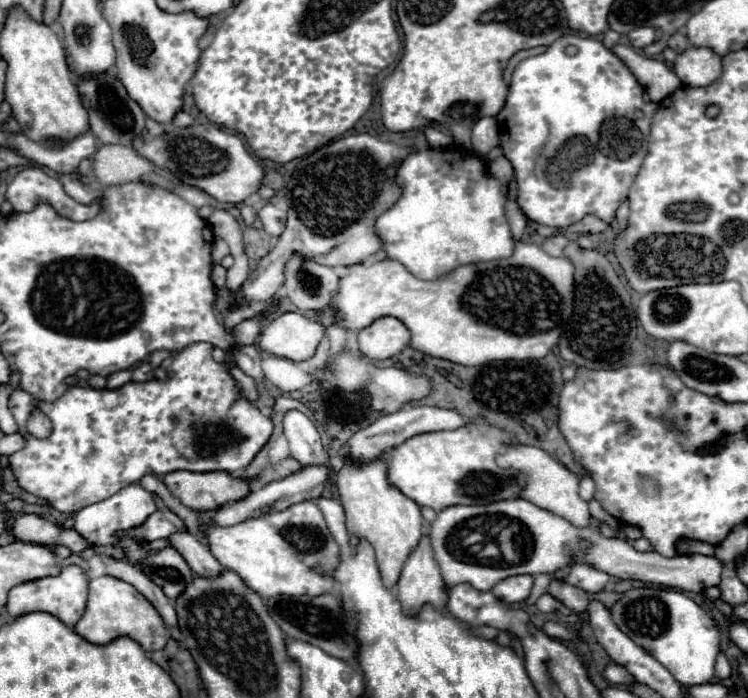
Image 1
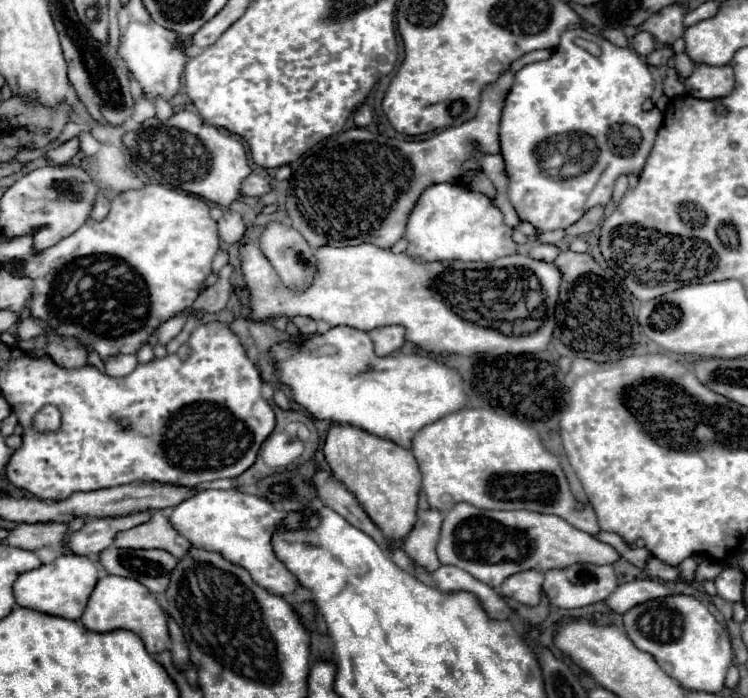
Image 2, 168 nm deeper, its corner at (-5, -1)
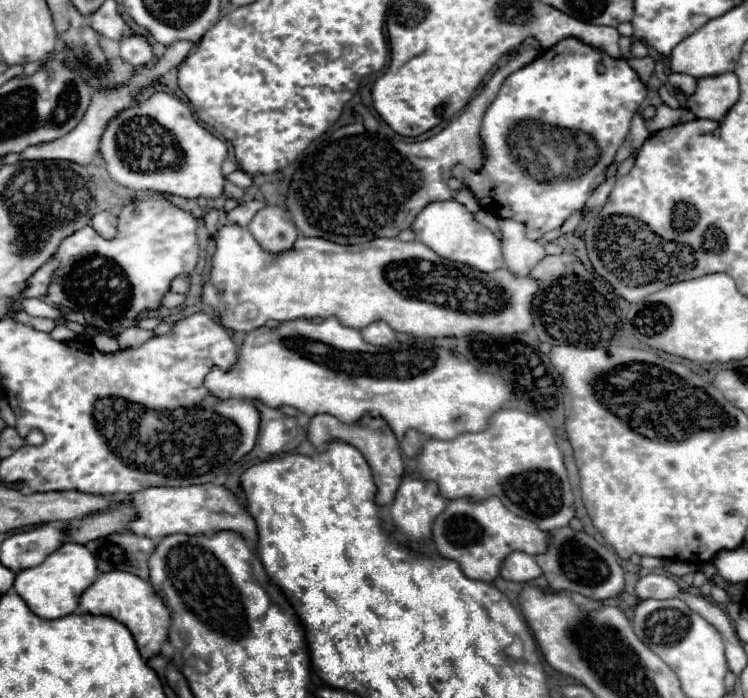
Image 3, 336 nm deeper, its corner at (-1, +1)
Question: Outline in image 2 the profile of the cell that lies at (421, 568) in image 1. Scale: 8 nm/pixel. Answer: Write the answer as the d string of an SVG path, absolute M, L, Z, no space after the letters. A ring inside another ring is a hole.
M418 510L418 522L404 540L404 552L412 564L420 564L420 568L428 568L428 572L440 568L436 544L442 520L444 516L438 510Z

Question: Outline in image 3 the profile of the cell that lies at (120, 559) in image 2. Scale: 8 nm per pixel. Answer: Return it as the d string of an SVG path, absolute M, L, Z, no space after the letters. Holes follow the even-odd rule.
M132 532L110 534L108 538L86 542L86 548L94 554L102 572L124 570L144 580L148 580L148 558L154 552L154 546L156 540Z

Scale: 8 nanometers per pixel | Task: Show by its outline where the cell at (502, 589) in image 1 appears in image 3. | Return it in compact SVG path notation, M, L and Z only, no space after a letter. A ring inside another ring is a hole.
M512 552L508 558L504 558L500 566L500 576L514 582L530 582L542 574L540 566L536 564L534 556L524 552Z

